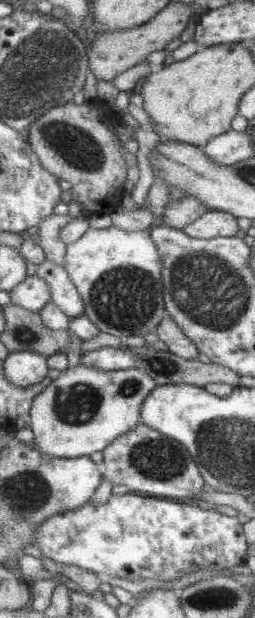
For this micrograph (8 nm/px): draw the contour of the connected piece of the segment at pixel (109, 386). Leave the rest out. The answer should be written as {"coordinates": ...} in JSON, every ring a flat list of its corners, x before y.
{"coordinates":[[80,363,73,369,61,372,60,376,35,398,31,410,34,441,46,454,60,458,78,458,103,451,117,438,134,430,142,422,145,400,157,386,151,376,136,367,108,371]]}

